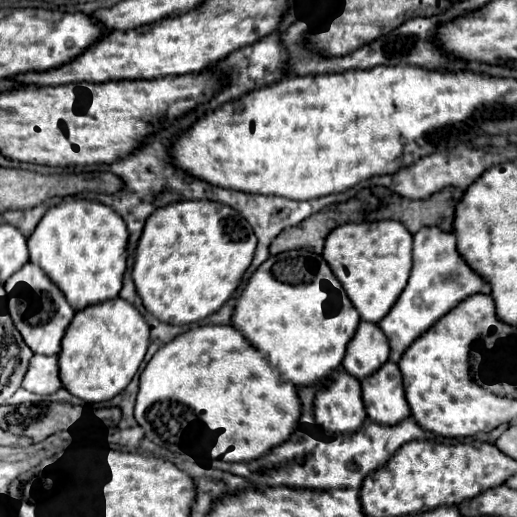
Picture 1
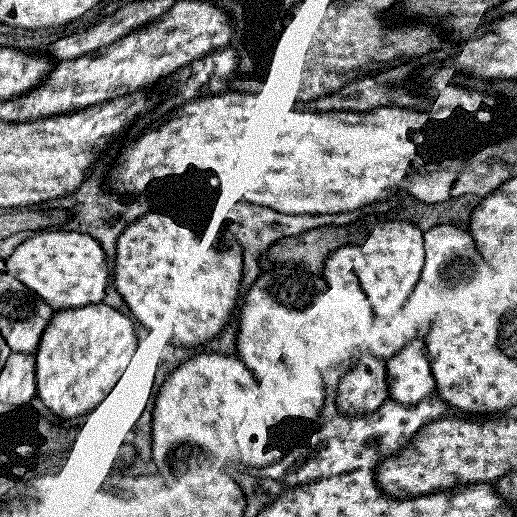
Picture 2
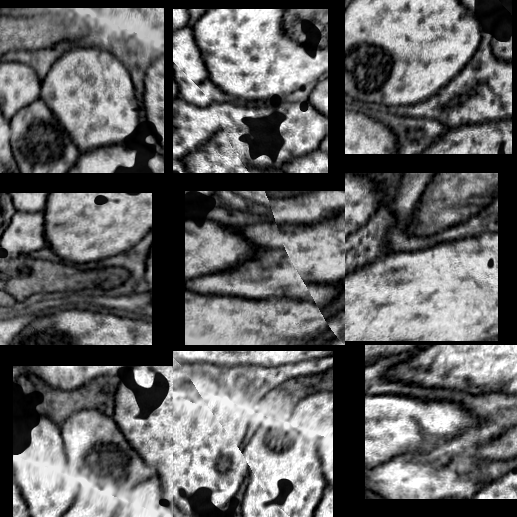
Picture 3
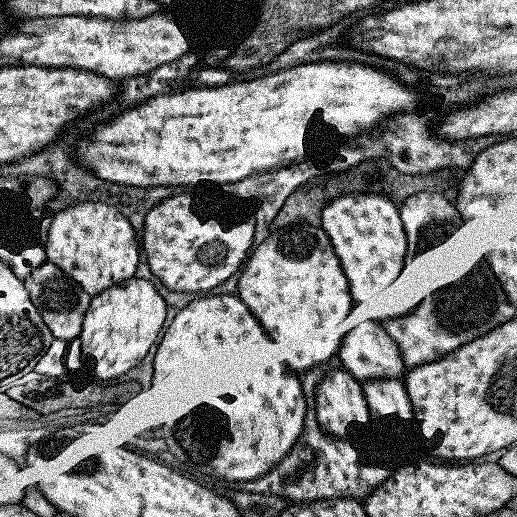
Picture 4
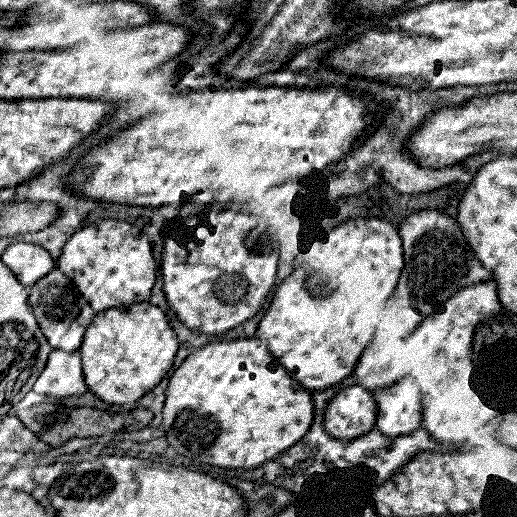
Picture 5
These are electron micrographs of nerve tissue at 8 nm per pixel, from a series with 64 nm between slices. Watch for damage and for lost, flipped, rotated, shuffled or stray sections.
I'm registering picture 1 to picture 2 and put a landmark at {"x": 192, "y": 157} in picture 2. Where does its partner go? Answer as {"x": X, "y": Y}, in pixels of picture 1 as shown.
{"x": 228, "y": 159}

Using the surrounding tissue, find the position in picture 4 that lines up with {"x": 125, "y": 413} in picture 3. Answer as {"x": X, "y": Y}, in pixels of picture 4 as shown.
{"x": 465, "y": 204}

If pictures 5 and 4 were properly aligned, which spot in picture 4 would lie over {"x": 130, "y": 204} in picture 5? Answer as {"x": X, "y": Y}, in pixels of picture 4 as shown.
{"x": 110, "y": 186}

